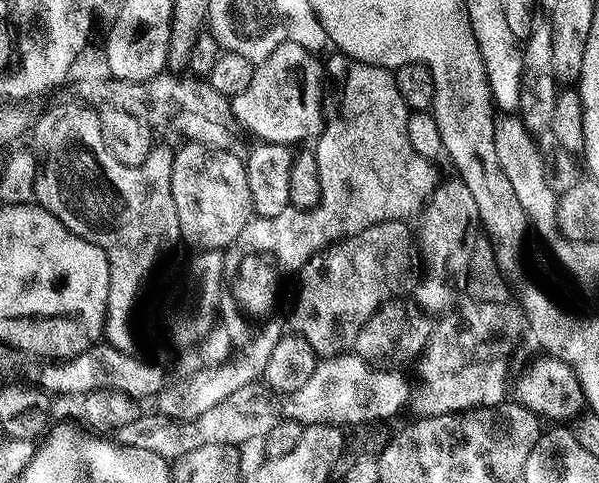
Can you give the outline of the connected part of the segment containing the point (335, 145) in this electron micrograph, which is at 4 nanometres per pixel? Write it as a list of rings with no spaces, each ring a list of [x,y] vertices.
[[[335,55],[326,61],[326,73],[329,78],[336,77],[336,86],[331,86],[330,100],[326,105],[326,112],[324,114],[324,124],[315,138],[316,149],[314,148],[314,156],[316,158],[316,174],[320,180],[320,202],[310,210],[287,208],[283,209],[278,215],[273,217],[257,217],[253,216],[248,223],[248,233],[264,233],[264,229],[268,229],[268,241],[264,241],[264,249],[268,249],[268,257],[260,257],[260,261],[264,265],[268,265],[270,271],[278,271],[278,275],[282,279],[278,281],[287,282],[289,279],[295,278],[297,274],[303,270],[304,266],[317,256],[321,251],[328,248],[330,245],[336,244],[338,241],[344,240],[345,237],[353,237],[355,233],[366,231],[375,225],[383,225],[385,223],[396,223],[401,219],[399,217],[408,217],[411,215],[419,214],[422,205],[421,203],[427,202],[428,198],[436,192],[438,188],[438,180],[436,181],[436,169],[432,166],[433,162],[429,158],[415,153],[411,147],[403,147],[400,149],[400,141],[407,138],[408,135],[408,118],[410,110],[408,105],[398,95],[398,87],[396,86],[396,78],[389,70],[383,69],[380,65],[361,65],[353,63],[349,58],[343,55]]]

